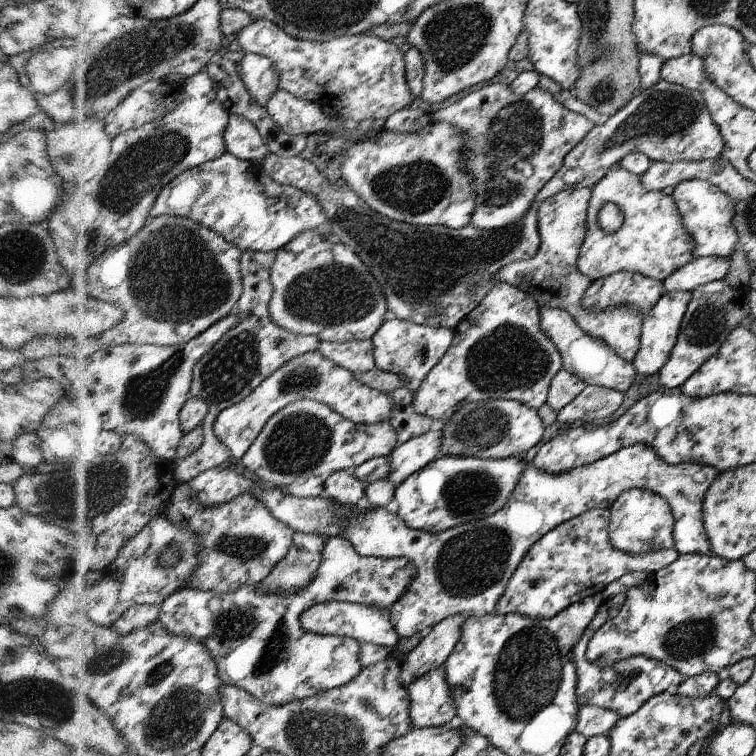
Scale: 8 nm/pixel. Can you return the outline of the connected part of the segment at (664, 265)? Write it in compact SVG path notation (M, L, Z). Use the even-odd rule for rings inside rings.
M616 166L608 170L591 188L587 236L578 256L580 279L594 282L620 271L628 271L663 281L697 258L692 234L688 234L684 228L683 215L671 191L646 190L640 177ZM608 202L616 204L624 214L624 224L614 234L606 234L598 222L600 208Z

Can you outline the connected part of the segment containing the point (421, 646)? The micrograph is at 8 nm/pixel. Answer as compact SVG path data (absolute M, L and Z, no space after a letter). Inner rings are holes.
M454 614L432 627L430 633L406 655L400 669L402 686L407 687L412 680L418 680L418 676L442 666L448 660L448 656L460 640L464 620L464 615Z

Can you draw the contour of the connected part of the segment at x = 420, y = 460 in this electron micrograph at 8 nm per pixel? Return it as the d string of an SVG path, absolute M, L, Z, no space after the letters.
M435 426L427 433L411 438L404 444L396 445L391 459L391 473L388 480L395 486L402 485L408 477L430 465L441 456L444 446L444 432L441 426Z

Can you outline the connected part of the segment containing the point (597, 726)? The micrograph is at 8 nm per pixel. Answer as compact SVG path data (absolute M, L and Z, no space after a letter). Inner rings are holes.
M583 705L579 708L579 720L575 731L583 734L587 739L609 734L610 730L620 721L619 714L599 706Z

